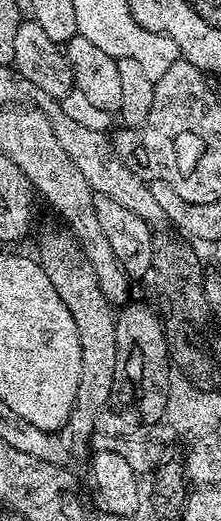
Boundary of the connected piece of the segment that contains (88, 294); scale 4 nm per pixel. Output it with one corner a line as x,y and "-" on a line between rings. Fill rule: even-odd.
64,226
45,228
38,238
41,247
39,263
41,269
51,278
51,286
63,298
63,306
71,310
71,318
75,318
75,330
79,330
79,355
83,363
79,366
79,390
75,390
75,406
69,415
68,431
73,431
73,440
77,444
85,444
89,435
96,433
96,419
110,407
109,399
114,399
113,383
115,382
115,330
117,318
114,305
103,294
99,286
99,278
95,278
95,270
91,270
91,262
85,260
80,244
73,233

